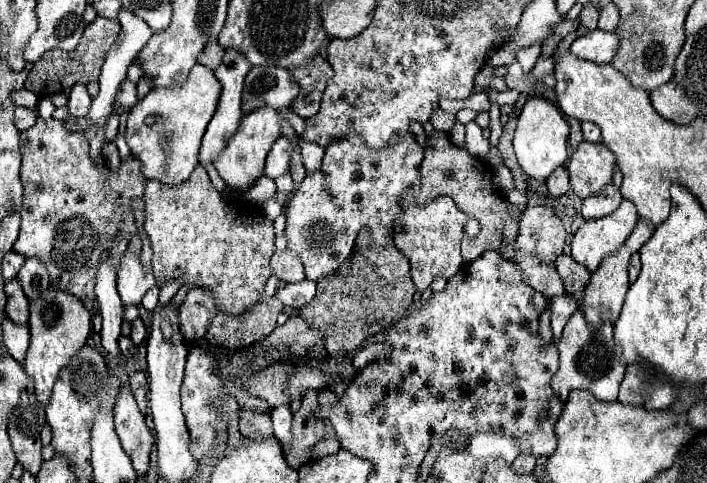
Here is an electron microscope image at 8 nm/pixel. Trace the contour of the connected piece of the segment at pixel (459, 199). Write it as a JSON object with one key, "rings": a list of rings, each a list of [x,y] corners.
{"rings":[[[434,131],[428,135],[424,161],[420,165],[420,193],[418,203],[426,203],[426,199],[432,197],[452,197],[456,207],[468,217],[476,219],[480,223],[480,233],[476,237],[464,237],[462,239],[462,259],[466,263],[472,263],[478,259],[484,251],[496,251],[500,253],[500,233],[504,227],[504,221],[508,217],[508,203],[502,199],[502,193],[492,185],[494,171],[488,169],[488,163],[482,159],[472,157],[464,147],[456,147],[450,141],[450,135],[446,131]]]}

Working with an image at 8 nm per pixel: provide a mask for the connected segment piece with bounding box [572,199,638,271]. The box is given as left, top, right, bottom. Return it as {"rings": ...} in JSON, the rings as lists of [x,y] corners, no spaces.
{"rings":[[[626,199],[614,213],[602,219],[584,221],[572,239],[572,257],[588,271],[596,271],[606,255],[618,251],[620,245],[624,245],[636,221],[636,207]]]}

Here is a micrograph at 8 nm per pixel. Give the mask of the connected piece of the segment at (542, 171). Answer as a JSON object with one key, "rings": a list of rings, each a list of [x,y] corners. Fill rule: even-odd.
{"rings":[[[530,97],[524,103],[514,133],[514,151],[522,171],[534,179],[548,179],[548,175],[568,159],[566,145],[568,145],[568,123],[562,111],[542,97]]]}

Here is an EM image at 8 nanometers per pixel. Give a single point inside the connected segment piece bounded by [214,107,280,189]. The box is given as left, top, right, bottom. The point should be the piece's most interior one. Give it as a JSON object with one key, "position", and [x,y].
{"position":[242,162]}

